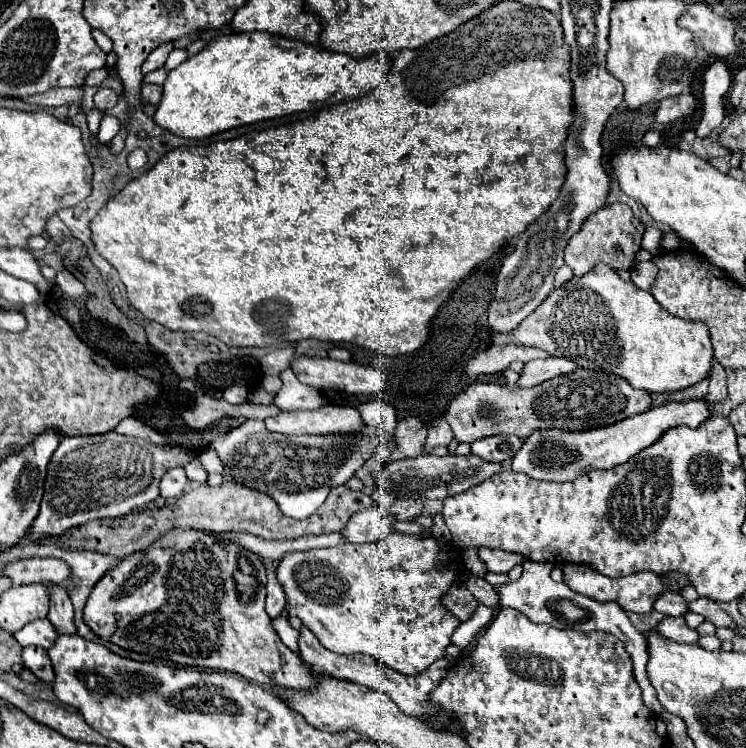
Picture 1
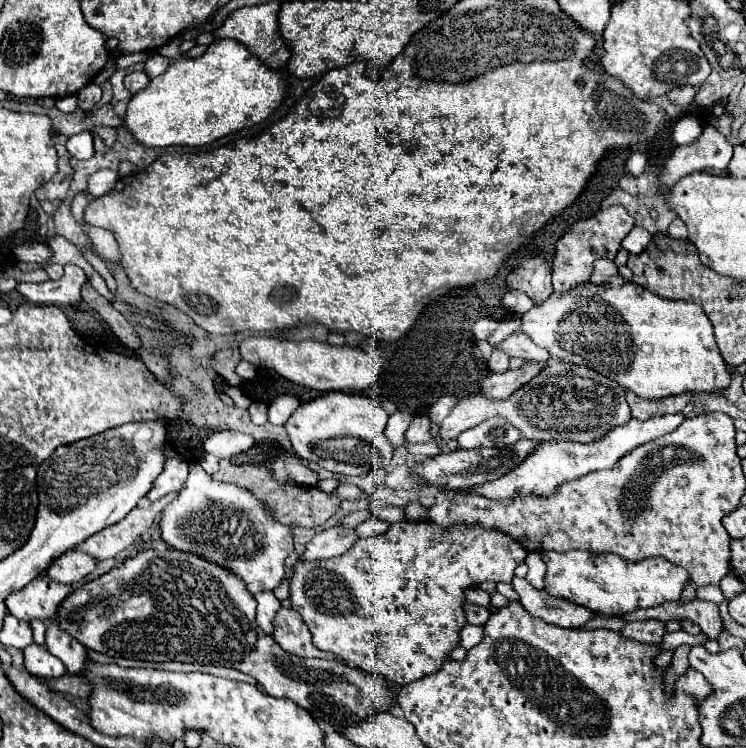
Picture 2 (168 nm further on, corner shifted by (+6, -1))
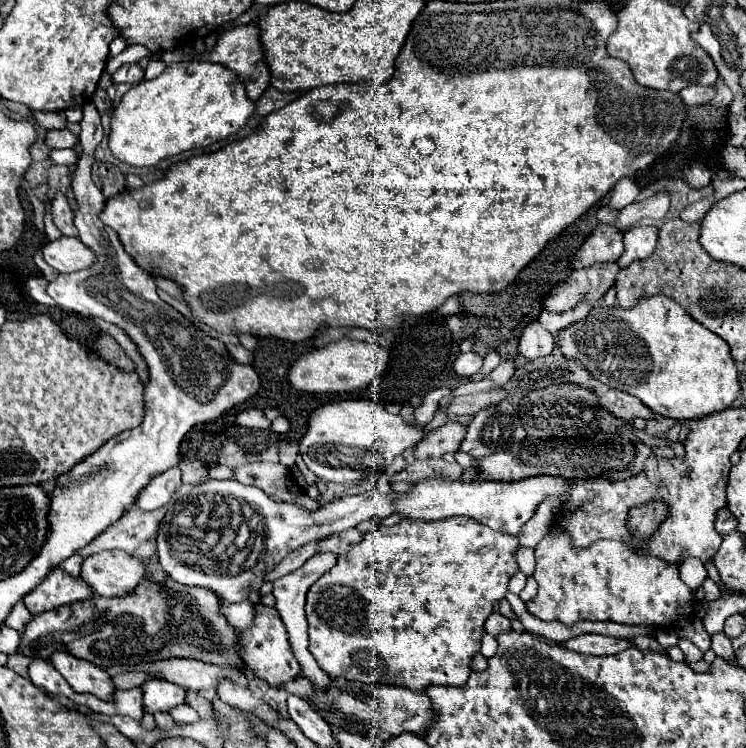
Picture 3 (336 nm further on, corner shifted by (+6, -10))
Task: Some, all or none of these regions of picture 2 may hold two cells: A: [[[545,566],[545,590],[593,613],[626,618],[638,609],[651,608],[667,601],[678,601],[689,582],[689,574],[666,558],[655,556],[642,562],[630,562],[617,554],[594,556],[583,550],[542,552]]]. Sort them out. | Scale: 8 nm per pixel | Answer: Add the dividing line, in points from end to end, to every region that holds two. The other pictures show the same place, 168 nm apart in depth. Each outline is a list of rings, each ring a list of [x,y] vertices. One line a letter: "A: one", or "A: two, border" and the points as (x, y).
A: one

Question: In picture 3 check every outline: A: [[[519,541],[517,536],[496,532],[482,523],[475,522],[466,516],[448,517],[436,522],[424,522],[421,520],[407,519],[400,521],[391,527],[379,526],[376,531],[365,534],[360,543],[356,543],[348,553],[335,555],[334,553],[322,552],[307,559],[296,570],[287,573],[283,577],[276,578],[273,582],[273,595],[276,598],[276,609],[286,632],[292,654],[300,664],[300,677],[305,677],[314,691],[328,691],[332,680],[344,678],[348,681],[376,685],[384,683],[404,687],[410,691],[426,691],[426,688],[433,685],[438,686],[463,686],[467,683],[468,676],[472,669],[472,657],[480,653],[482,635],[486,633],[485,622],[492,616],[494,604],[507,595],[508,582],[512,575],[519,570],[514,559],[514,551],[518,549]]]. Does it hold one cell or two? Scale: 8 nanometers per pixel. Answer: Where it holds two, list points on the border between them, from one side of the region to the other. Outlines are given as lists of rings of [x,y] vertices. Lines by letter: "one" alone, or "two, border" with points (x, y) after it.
A: two, border (337, 556), (332, 566), (309, 587), (304, 606), (308, 623), (307, 650), (332, 679)

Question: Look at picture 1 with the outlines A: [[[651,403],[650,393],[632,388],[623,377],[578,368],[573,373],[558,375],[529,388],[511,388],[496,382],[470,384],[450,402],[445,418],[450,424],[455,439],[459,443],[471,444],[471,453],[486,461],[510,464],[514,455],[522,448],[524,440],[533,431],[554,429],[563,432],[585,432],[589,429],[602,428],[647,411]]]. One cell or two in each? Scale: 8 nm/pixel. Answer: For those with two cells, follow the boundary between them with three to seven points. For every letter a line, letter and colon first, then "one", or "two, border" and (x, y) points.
A: two, border (523, 440), (515, 434), (499, 432), (478, 437), (470, 443)

